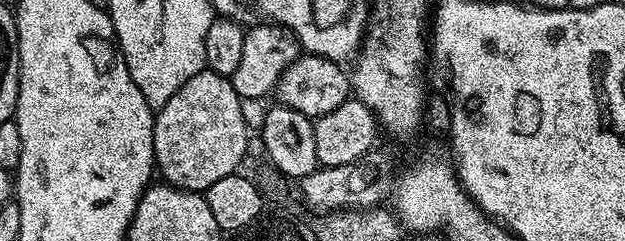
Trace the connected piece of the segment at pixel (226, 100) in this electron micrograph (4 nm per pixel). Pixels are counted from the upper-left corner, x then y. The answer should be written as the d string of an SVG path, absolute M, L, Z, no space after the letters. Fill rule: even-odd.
M202 70L188 79L184 86L180 87L179 91L176 91L175 95L172 95L170 99L166 102L164 107L157 110L154 118L153 125L153 153L154 161L159 174L162 173L161 177L167 184L175 185L178 189L186 189L190 192L205 192L212 183L216 183L222 177L226 177L228 174L237 172L241 167L239 167L242 159L245 160L246 149L247 149L247 139L250 136L250 129L246 127L246 119L244 117L244 111L242 109L244 105L242 98L235 91L234 85L231 83L230 79L224 76L216 75L215 72L210 70Z

